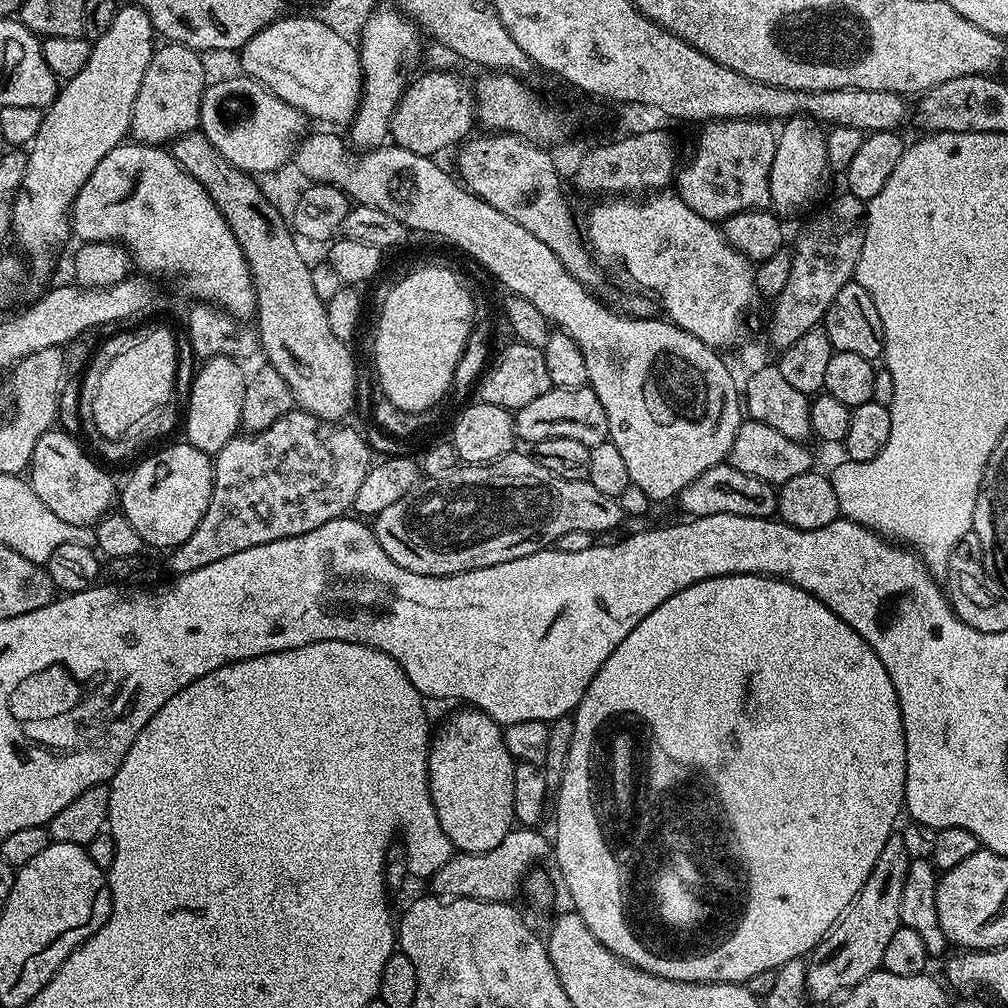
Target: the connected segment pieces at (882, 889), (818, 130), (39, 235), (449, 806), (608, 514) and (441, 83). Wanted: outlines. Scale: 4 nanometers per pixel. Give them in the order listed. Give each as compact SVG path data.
M900 834L892 835L886 846L882 846L882 854L878 854L878 862L855 902L810 953L806 986L811 999L835 1001L881 967L882 950L886 950L894 930L902 926L902 882L906 882L909 863L910 855L903 838Z
M791 116L783 121L776 137L774 162L771 163L771 211L782 220L807 213L824 194L832 171L826 162L826 132L811 116Z
M139 6L133 8L117 7L114 22L110 22L110 30L102 34L102 38L91 41L92 49L86 66L74 74L74 78L63 81L56 101L48 105L44 112L44 121L38 134L32 139L27 149L26 178L22 178L22 186L18 198L14 202L14 222L12 231L14 240L32 259L32 268L36 272L48 272L52 268L52 252L56 252L70 240L70 217L72 203L78 198L78 190L86 186L86 178L94 174L94 166L110 154L120 144L125 143L132 126L134 98L138 98L138 86L142 86L142 78L146 75L146 66L150 66L154 51L154 29L150 18Z
M471 706L461 707L461 712L456 712L440 729L435 729L434 735L431 737L428 745L428 763L427 777L428 788L431 796L434 810L437 811L438 821L441 823L442 830L446 832L446 837L452 843L453 849L459 852L486 852L492 851L498 846L509 831L514 828L516 815L514 814L514 770L517 766L517 761L513 759L510 750L507 749L507 744L504 741L505 729L501 725L494 722L494 718L490 718L484 712L480 712L477 708Z
M513 450L501 460L492 460L489 464L464 464L456 467L448 476L421 479L415 488L402 494L402 498L398 498L398 502L393 502L391 508L392 516L388 516L388 520L392 520L392 528L388 528L388 532L380 532L380 535L377 536L382 550L386 550L386 554L390 554L390 558L394 558L394 562L398 562L398 566L402 566L414 574L426 574L427 576L453 576L459 572L482 570L486 566L498 566L498 562L514 562L514 558L526 558L526 554L534 554L542 551L543 548L553 547L555 540L562 534L569 533L570 530L584 530L591 534L598 534L598 532L608 532L611 528L618 527L620 520L625 519L624 511L620 509L617 497L602 494L602 490L597 490L588 479L558 478L554 474L550 474L550 470L546 470L546 466L539 464L531 455L523 456L520 450Z
M428 72L405 87L404 96L392 115L388 130L395 147L435 157L436 152L444 152L452 147L455 149L461 142L467 141L470 136L468 131L476 123L473 85L467 84L462 77L455 76L452 72Z

